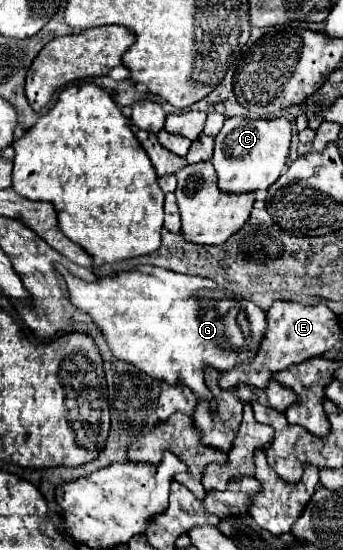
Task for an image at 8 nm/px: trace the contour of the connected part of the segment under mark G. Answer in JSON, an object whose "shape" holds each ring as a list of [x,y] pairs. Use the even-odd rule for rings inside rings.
{"shape":[[[56,265],[56,271],[68,285],[72,305],[94,319],[94,323],[102,329],[102,335],[106,337],[106,343],[116,359],[132,363],[138,371],[168,385],[188,387],[198,399],[206,399],[210,403],[212,415],[216,413],[216,399],[204,383],[204,369],[214,367],[218,371],[230,371],[236,365],[254,359],[258,353],[258,345],[262,343],[262,337],[266,333],[266,311],[262,307],[254,305],[248,299],[240,299],[226,287],[206,277],[192,277],[162,267],[140,265],[134,271],[124,271],[112,277],[98,279],[96,283],[86,283],[74,277],[62,265]]]}

